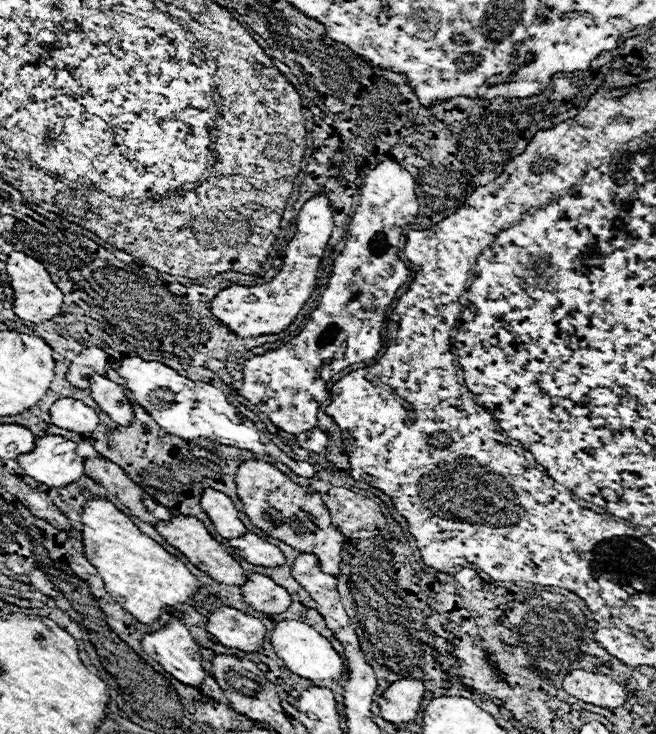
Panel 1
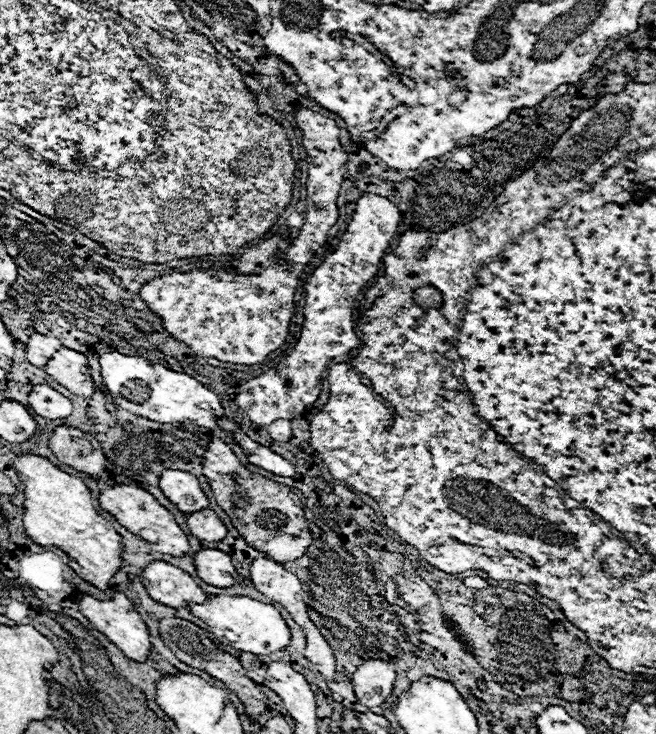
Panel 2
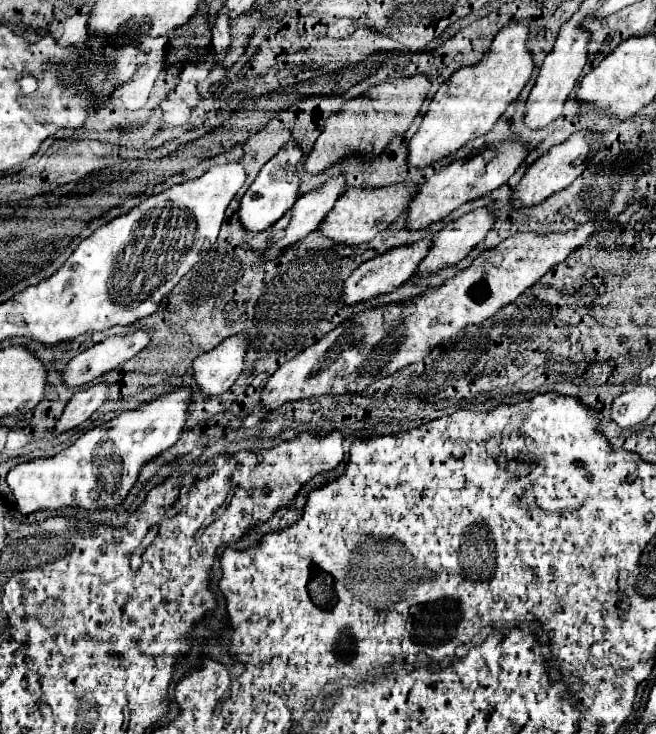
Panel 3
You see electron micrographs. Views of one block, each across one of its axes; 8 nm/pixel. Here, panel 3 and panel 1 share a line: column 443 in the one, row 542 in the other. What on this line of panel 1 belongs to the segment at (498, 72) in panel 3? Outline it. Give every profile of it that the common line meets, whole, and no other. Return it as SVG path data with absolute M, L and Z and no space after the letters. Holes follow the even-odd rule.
M90 500L82 514L82 534L86 558L98 570L106 590L130 612L140 624L154 624L164 608L186 604L198 590L200 582L188 568L156 540L142 534L132 520L108 500Z

